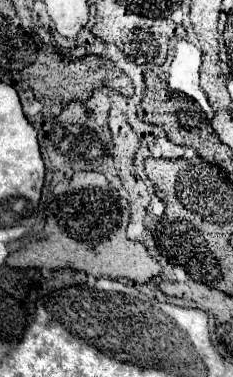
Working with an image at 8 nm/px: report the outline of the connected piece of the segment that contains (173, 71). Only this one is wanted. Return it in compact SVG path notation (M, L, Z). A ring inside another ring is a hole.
M178 41L174 51L174 61L170 59L168 71L166 71L166 85L174 89L174 93L182 93L182 97L190 97L190 101L198 101L198 109L206 113L206 117L214 117L214 111L200 89L200 47L190 41ZM194 45L194 47L190 47Z

